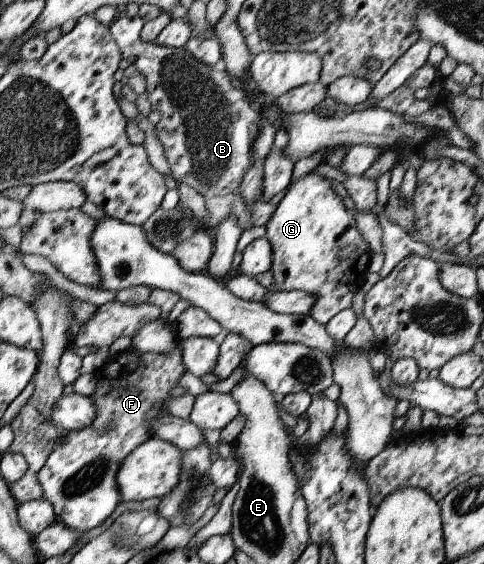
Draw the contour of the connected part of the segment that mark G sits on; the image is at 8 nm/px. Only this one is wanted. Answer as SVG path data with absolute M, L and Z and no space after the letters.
M308 173L289 188L277 199L277 209L265 224L265 237L273 248L273 259L270 271L273 274L272 291L306 291L315 297L309 315L322 326L341 310L352 306L352 298L358 290L365 287L370 264L371 253L369 244L358 230L356 219L351 211L346 209L342 198L330 187L330 180L322 176Z

